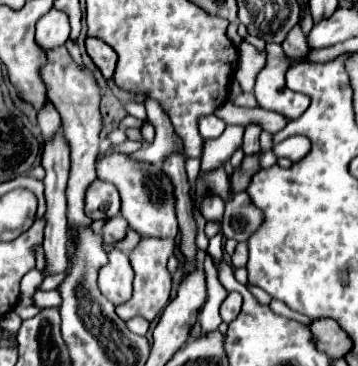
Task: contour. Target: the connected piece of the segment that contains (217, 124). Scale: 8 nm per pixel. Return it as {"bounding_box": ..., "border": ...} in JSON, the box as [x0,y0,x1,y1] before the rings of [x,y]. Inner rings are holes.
{"bounding_box":[200,115,226,139],"border":[[[210,115],[210,117],[204,117],[200,121],[200,135],[204,139],[210,139],[210,137],[218,137],[222,131],[224,131],[226,123],[222,119],[218,119],[216,115]]]}

